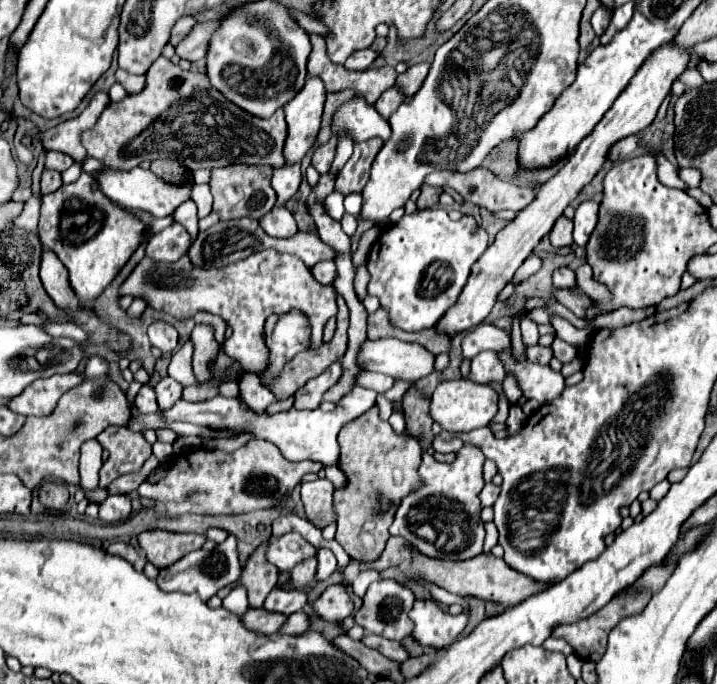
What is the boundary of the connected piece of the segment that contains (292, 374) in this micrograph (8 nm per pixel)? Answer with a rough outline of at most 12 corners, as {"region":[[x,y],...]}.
{"region":[[339,298],[329,344],[299,352],[271,392],[285,400],[343,358],[349,308]]}

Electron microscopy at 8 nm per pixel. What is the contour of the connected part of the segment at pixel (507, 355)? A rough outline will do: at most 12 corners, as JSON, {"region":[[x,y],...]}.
{"region":[[511,350],[499,352],[523,396],[553,402],[567,388],[549,366],[521,364]]}

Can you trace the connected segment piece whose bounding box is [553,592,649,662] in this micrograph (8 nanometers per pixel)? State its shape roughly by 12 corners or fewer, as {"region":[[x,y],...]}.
{"region":[[649,592],[617,594],[605,608],[555,628],[579,658],[599,662],[607,636],[643,612]]}

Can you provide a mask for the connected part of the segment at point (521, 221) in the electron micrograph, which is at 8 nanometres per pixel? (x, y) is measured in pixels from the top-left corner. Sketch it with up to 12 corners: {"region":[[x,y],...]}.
{"region":[[653,52],[535,200],[471,268],[435,324],[457,336],[499,292],[609,160],[653,122],[689,54]]}

